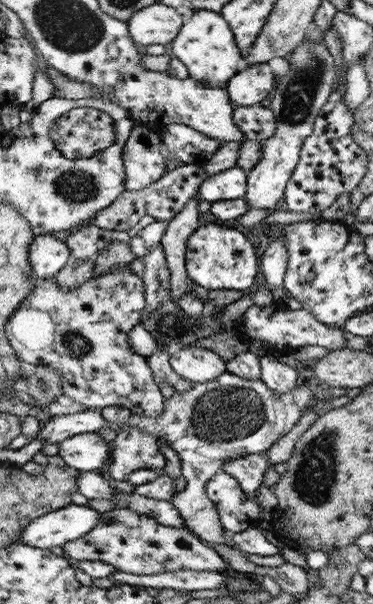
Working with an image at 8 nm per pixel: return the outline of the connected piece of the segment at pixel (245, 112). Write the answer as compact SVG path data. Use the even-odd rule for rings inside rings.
M262 105L254 106L240 106L235 107L234 119L236 125L240 127L240 131L244 133L244 141L253 140L253 141L263 141L268 139L276 133L276 117L270 108L265 108Z

